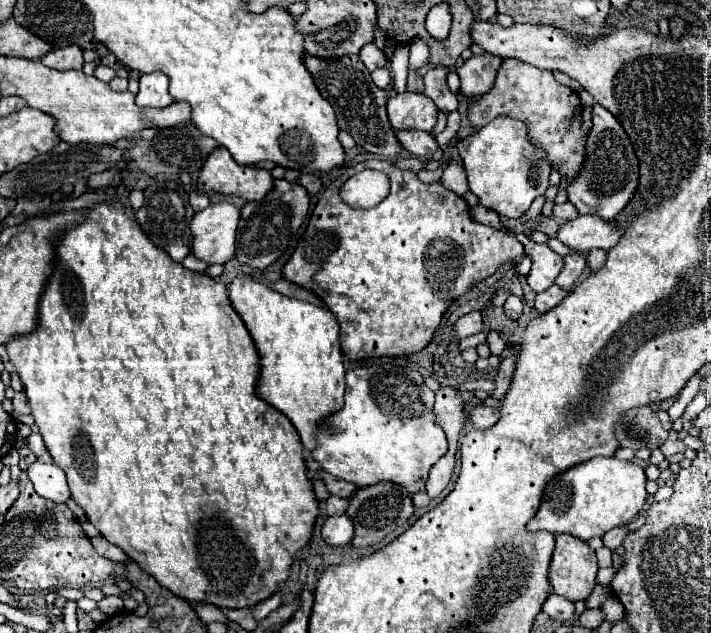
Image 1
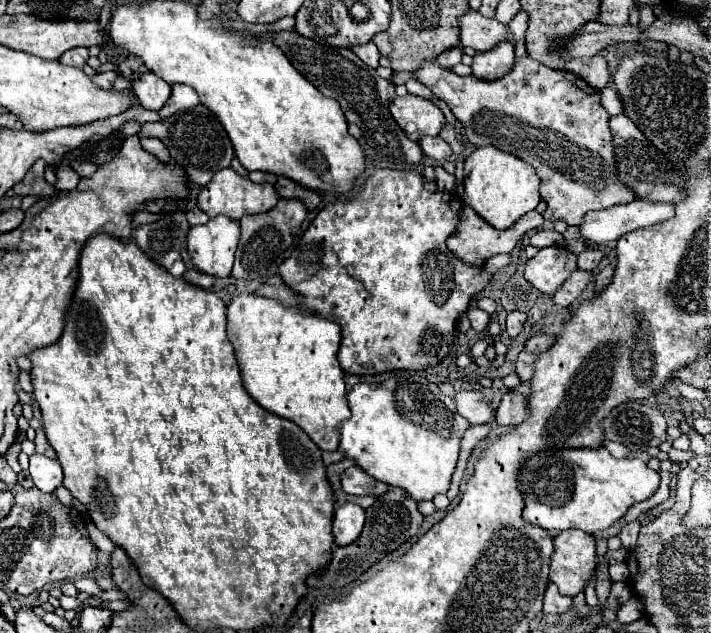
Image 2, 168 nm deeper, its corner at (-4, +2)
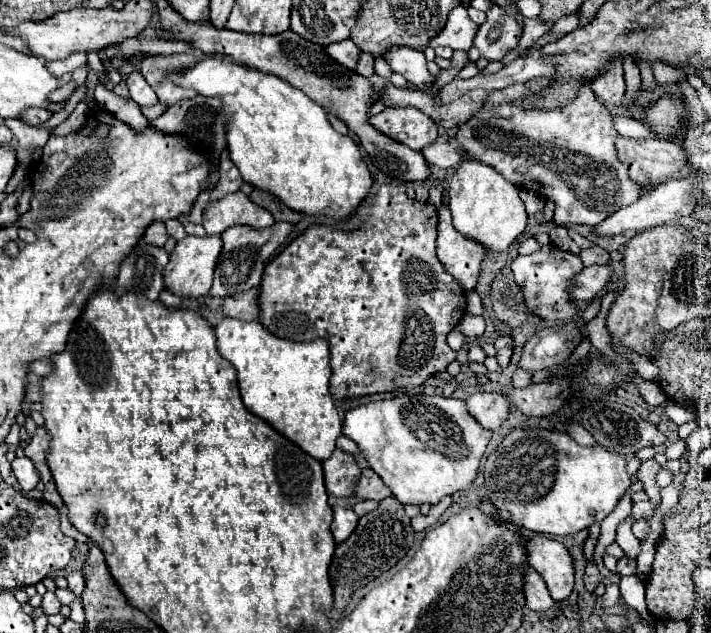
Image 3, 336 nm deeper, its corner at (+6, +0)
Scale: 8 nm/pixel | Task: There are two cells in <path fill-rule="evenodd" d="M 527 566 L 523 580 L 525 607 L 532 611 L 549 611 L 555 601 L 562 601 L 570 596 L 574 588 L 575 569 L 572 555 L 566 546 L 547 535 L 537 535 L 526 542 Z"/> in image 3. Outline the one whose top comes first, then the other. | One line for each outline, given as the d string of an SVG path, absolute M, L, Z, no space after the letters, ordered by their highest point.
M537 535L526 542L527 565L542 577L550 596L562 601L574 588L575 569L566 546L547 535Z
M529 565L525 567L523 593L525 607L532 611L549 611L555 602L555 600L552 599L552 596L550 596L548 587L544 583L544 580L542 580L540 574L536 573Z

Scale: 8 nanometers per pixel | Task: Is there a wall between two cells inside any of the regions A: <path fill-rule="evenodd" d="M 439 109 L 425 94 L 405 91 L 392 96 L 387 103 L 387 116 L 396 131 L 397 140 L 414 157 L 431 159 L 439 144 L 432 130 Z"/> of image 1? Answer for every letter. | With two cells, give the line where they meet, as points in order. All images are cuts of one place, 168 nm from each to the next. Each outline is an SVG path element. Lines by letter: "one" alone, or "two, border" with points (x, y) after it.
A: two, border (396, 131), (400, 129), (417, 129), (431, 133)

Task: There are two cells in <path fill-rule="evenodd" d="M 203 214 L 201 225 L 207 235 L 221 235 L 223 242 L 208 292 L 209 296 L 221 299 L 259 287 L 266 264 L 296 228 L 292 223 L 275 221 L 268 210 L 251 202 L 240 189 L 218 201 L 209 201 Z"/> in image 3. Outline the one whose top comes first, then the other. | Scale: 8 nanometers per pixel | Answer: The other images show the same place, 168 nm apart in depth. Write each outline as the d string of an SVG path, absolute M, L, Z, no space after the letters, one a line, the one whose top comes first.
M240 189L218 201L209 201L203 214L201 225L207 235L222 235L232 226L264 230L275 223L275 218L268 210L251 202L249 195Z
M275 221L273 226L264 230L255 230L250 226L232 226L226 229L221 235L222 251L217 260L212 287L208 295L223 299L259 287L266 264L275 257L275 252L288 235L295 231L295 228L292 223Z

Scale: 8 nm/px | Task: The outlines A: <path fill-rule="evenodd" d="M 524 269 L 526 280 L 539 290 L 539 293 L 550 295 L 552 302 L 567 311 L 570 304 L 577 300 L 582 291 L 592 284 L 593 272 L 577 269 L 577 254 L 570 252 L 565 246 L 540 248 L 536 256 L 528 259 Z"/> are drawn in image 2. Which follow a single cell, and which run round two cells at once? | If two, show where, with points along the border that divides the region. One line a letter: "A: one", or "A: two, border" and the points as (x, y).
A: two, border (576, 268), (562, 283), (551, 297)

